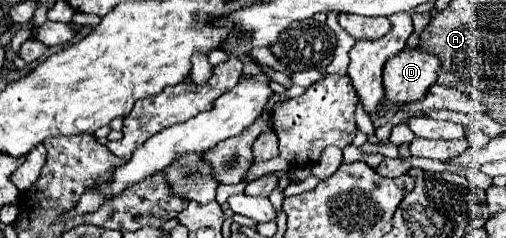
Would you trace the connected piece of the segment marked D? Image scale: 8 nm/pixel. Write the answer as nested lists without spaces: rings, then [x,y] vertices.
[[[401,51],[389,59],[383,69],[383,89],[387,105],[409,105],[425,97],[427,89],[435,83],[439,59],[421,51]]]

